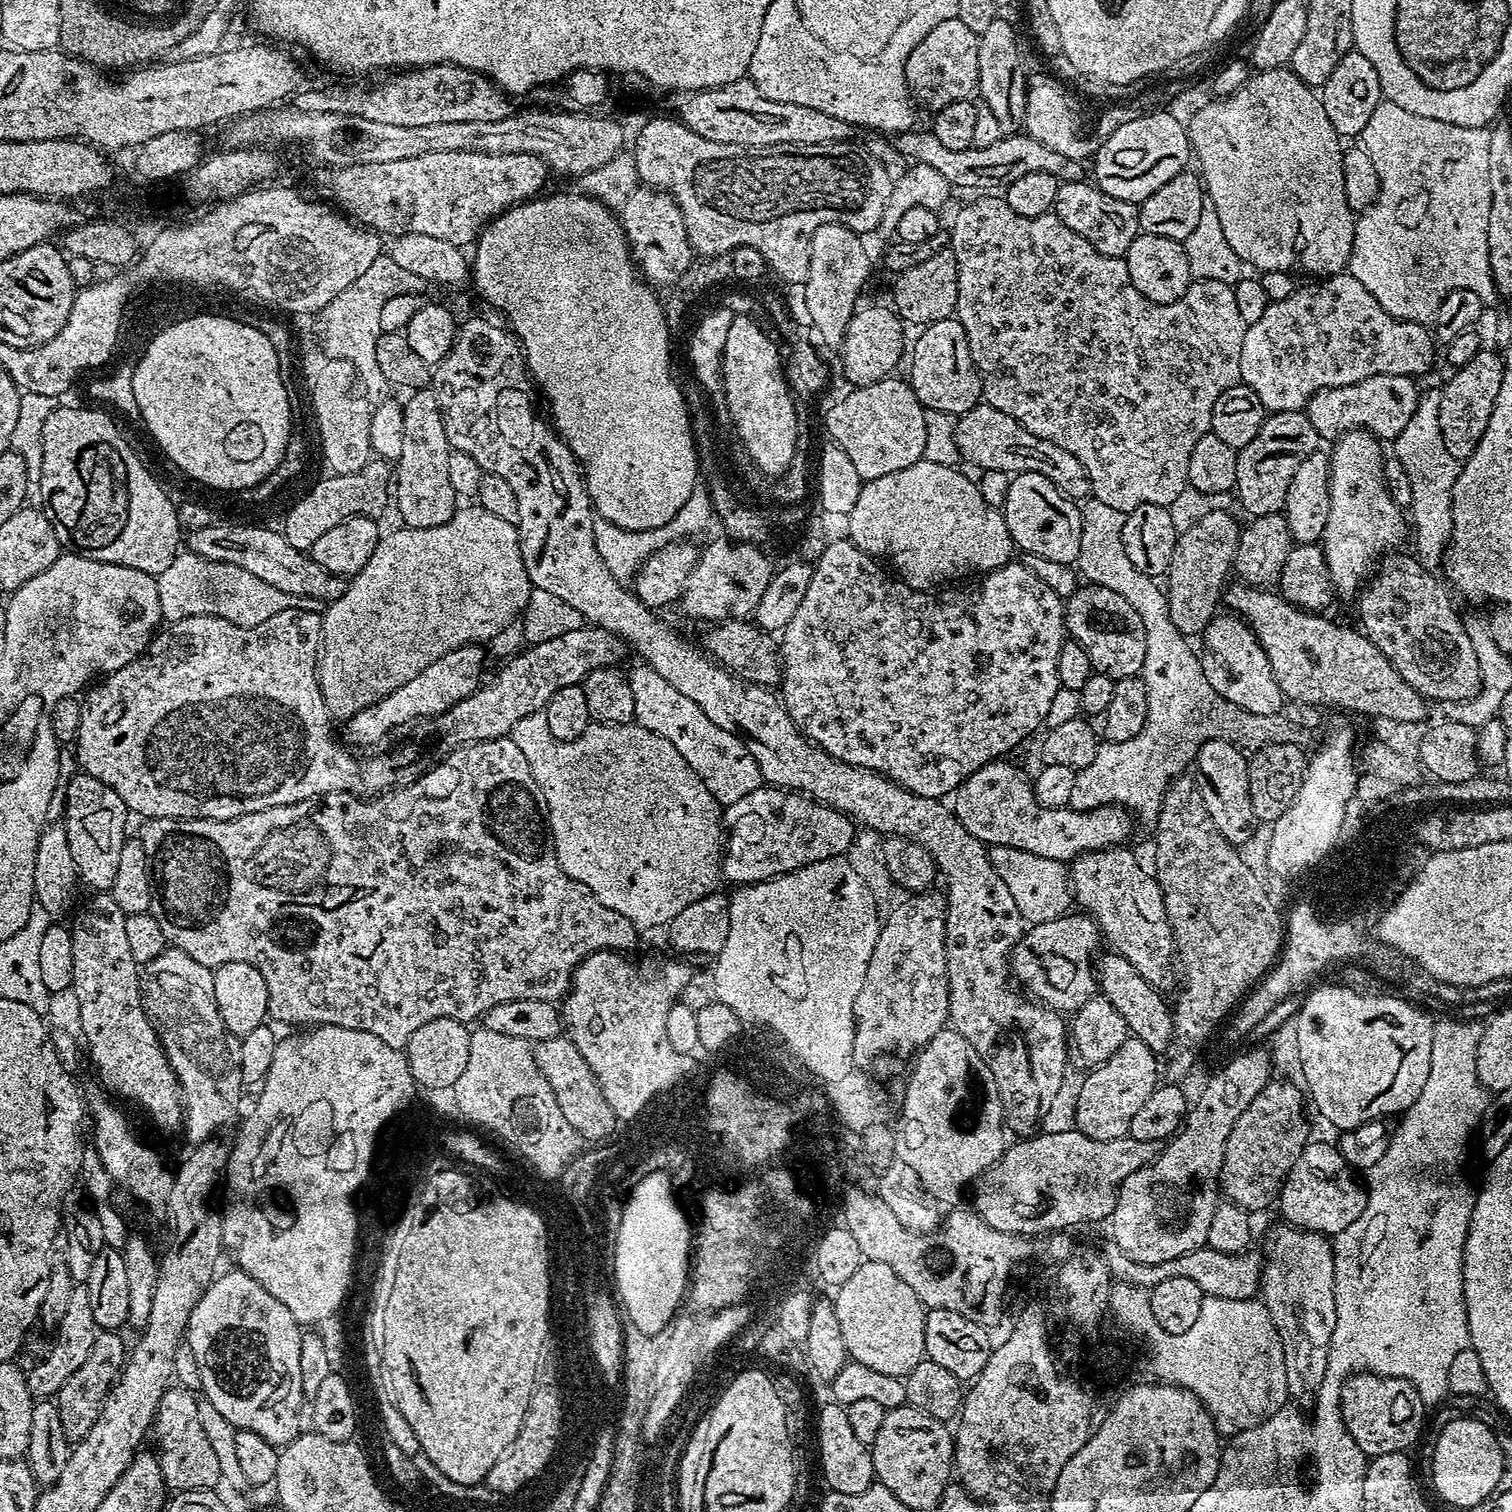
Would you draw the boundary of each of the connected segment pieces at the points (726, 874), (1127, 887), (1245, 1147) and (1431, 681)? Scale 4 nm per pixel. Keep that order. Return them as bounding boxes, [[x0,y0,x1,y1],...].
[[721,786,856,886],[1067,846,1176,990],[1219,1078,1310,1214],[1359,551,1482,704]]

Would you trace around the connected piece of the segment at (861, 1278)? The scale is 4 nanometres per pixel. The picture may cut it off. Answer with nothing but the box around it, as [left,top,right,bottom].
[834,1260,926,1378]

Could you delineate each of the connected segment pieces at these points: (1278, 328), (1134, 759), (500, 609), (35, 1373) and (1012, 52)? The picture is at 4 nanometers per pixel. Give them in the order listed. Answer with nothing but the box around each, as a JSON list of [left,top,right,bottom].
[[1240,270,1437,413],[1067,498,1281,826],[318,507,533,722],[27,1287,98,1398],[978,18,1026,134]]

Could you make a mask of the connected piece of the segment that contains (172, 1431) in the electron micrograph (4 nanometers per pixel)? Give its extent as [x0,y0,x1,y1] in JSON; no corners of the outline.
[154,1386,221,1493]

